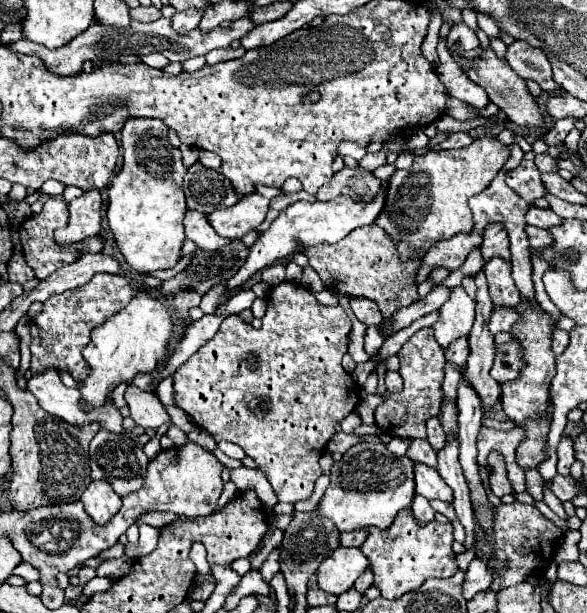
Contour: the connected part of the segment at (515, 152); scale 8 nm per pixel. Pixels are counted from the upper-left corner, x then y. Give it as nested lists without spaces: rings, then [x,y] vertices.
[[[517,144],[510,145],[509,149],[510,149],[510,156],[502,168],[503,170],[506,170],[506,172],[517,167],[524,155],[524,152]]]

